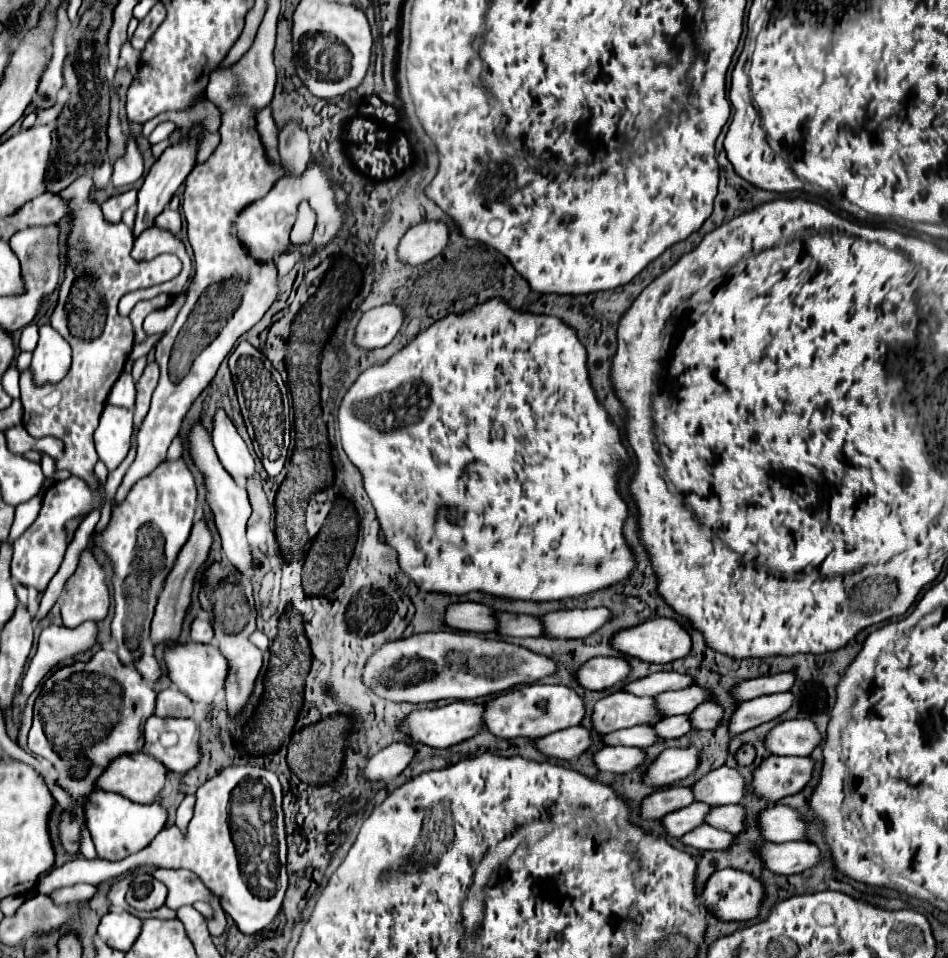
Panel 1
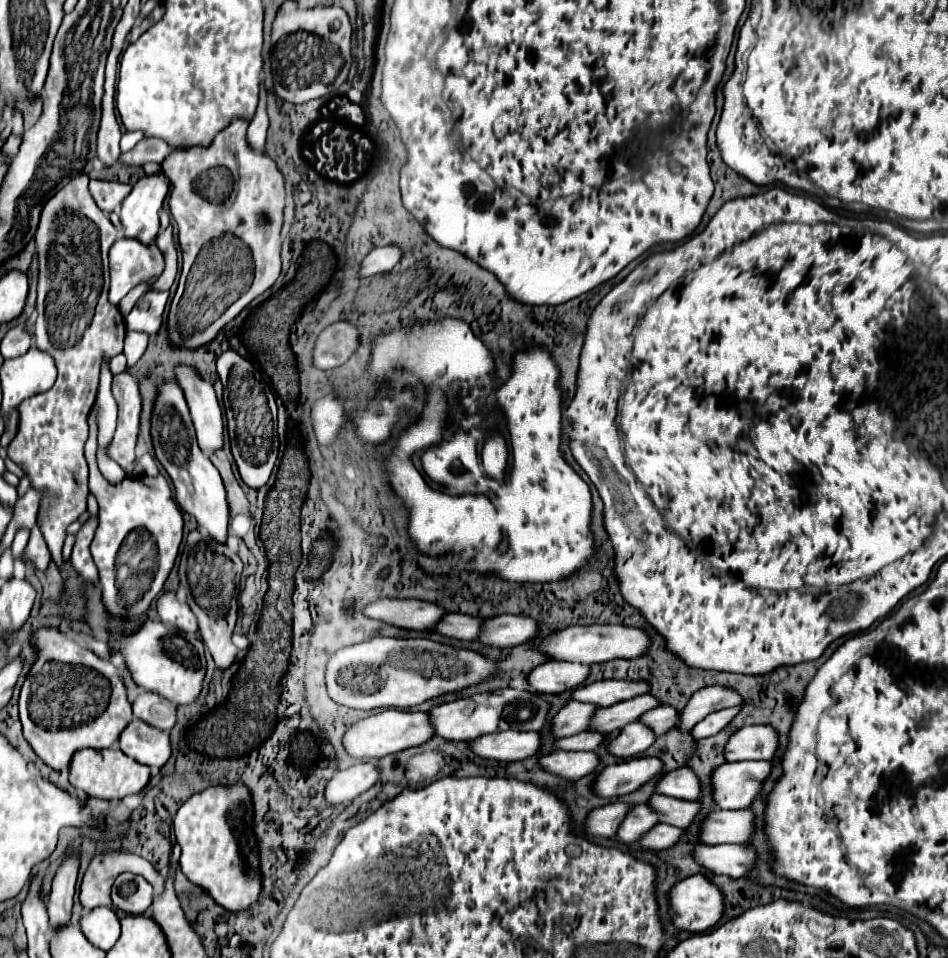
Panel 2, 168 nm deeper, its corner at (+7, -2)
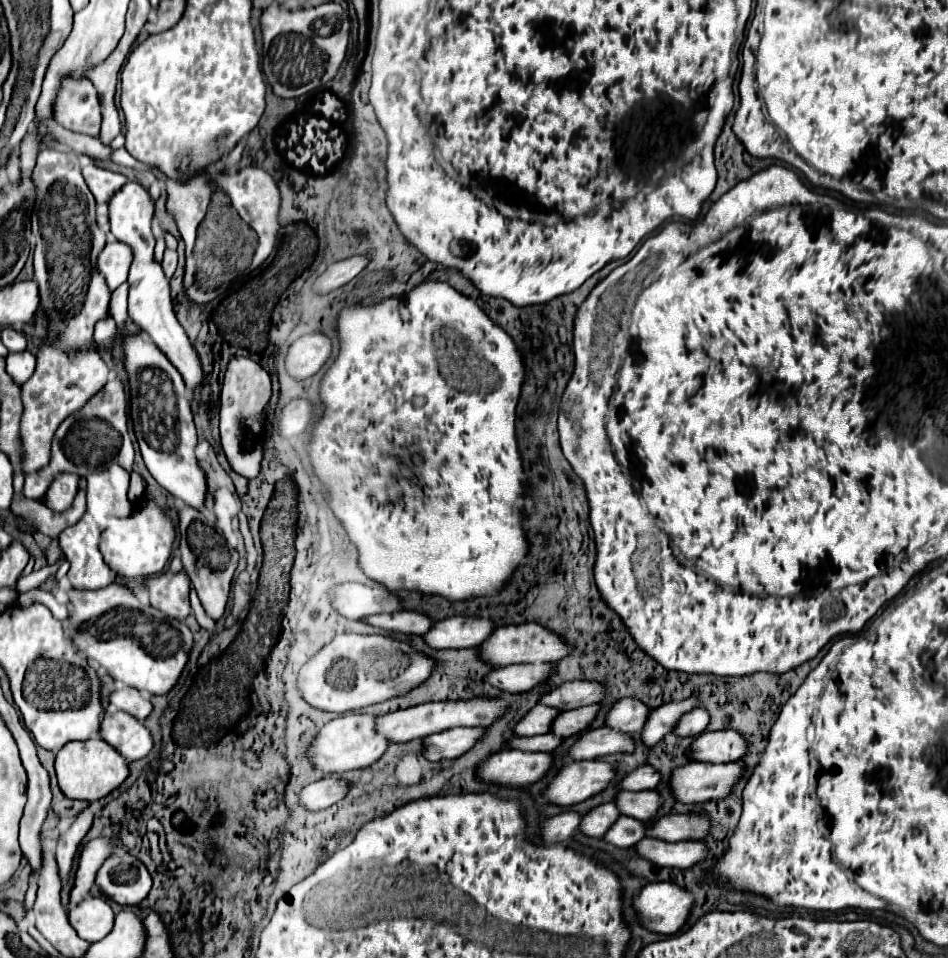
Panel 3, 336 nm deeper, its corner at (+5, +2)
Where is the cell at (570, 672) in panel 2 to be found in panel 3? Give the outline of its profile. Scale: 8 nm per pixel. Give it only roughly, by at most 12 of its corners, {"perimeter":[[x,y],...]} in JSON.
{"perimeter":[[551,664],[491,670],[485,684],[519,694],[553,674]]}

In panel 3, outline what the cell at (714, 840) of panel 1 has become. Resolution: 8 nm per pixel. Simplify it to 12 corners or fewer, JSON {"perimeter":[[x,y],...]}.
{"perimeter":[[619,816],[603,836],[617,848],[645,838],[643,824]]}

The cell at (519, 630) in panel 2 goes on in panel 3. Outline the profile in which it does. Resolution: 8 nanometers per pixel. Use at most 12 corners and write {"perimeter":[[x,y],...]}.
{"perimeter":[[445,618],[421,638],[429,648],[477,648],[485,618]]}

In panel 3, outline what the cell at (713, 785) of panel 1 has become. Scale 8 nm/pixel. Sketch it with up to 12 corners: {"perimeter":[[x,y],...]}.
{"perimeter":[[643,764],[619,782],[619,790],[653,790],[661,780]]}

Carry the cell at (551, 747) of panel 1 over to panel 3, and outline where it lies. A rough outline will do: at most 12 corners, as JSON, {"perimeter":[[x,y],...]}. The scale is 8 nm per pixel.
{"perimeter":[[451,728],[423,738],[431,762],[459,758],[485,728]]}

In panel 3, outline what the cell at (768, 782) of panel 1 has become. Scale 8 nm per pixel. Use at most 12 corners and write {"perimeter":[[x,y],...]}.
{"perimeter":[[689,762],[671,772],[671,794],[697,804],[731,794],[743,762]]}

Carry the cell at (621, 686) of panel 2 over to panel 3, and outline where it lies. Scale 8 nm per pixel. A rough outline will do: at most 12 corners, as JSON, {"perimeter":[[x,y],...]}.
{"perimeter":[[565,682],[539,698],[557,710],[601,702],[603,684]]}

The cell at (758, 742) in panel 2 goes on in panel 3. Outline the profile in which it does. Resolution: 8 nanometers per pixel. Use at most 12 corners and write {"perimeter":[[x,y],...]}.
{"perimeter":[[735,730],[699,734],[687,756],[723,764],[747,752]]}

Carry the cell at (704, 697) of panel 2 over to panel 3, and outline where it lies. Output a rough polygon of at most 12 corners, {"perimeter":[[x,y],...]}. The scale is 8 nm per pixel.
{"perimeter":[[697,700],[649,710],[641,742],[651,748],[669,734],[677,718],[697,708]]}

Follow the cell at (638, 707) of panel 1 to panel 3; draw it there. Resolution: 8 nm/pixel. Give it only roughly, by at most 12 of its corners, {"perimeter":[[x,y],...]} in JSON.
{"perimeter":[[533,706],[513,728],[515,736],[547,734],[559,710]]}

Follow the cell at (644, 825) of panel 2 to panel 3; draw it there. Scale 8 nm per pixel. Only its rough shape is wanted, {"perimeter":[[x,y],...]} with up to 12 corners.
{"perimeter":[[613,802],[595,806],[581,818],[579,832],[601,838],[617,820]]}

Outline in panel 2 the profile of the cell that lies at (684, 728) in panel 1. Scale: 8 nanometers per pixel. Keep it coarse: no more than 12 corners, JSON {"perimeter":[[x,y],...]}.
{"perimeter":[[633,722],[607,742],[615,756],[631,758],[645,752],[657,734]]}

